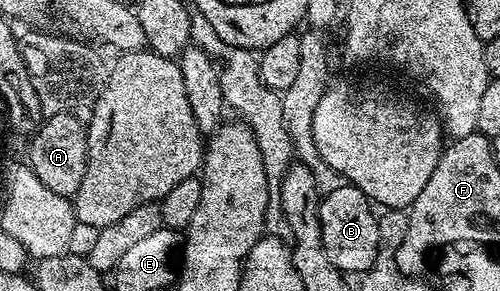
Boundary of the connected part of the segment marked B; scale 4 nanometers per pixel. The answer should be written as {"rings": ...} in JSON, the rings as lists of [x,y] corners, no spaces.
{"rings":[[[352,185],[335,189],[330,195],[324,196],[321,200],[321,240],[325,246],[327,257],[331,257],[333,264],[342,273],[350,273],[349,271],[364,273],[370,271],[379,258],[381,238],[377,228],[378,216],[376,214],[373,215],[373,210],[375,210],[375,207],[371,200],[359,188]]]}

